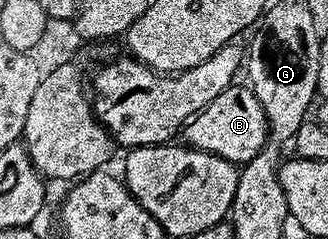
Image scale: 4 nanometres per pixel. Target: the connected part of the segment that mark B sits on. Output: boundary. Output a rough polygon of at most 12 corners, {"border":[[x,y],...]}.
{"border":[[232,83],[181,130],[192,149],[246,163],[267,141],[257,95]]}

